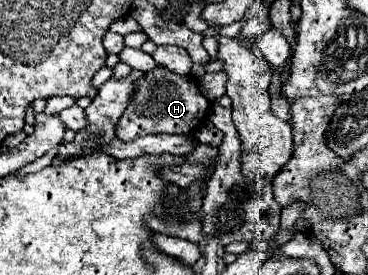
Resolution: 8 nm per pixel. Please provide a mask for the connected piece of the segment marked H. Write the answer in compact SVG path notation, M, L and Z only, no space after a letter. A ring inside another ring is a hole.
M154 67L136 81L136 91L130 99L130 105L118 119L116 137L120 141L134 141L142 135L156 135L156 133L172 133L172 135L192 133L208 117L208 113L210 113L210 101L200 93L198 81L194 77L170 73L166 67Z

